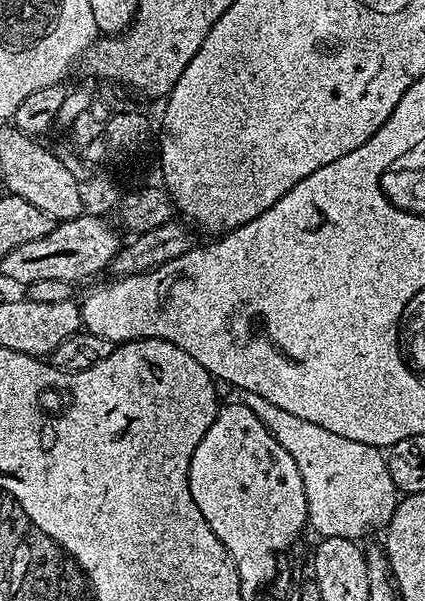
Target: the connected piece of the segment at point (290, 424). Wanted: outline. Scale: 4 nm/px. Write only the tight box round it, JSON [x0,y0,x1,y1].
[242,392,400,540]

